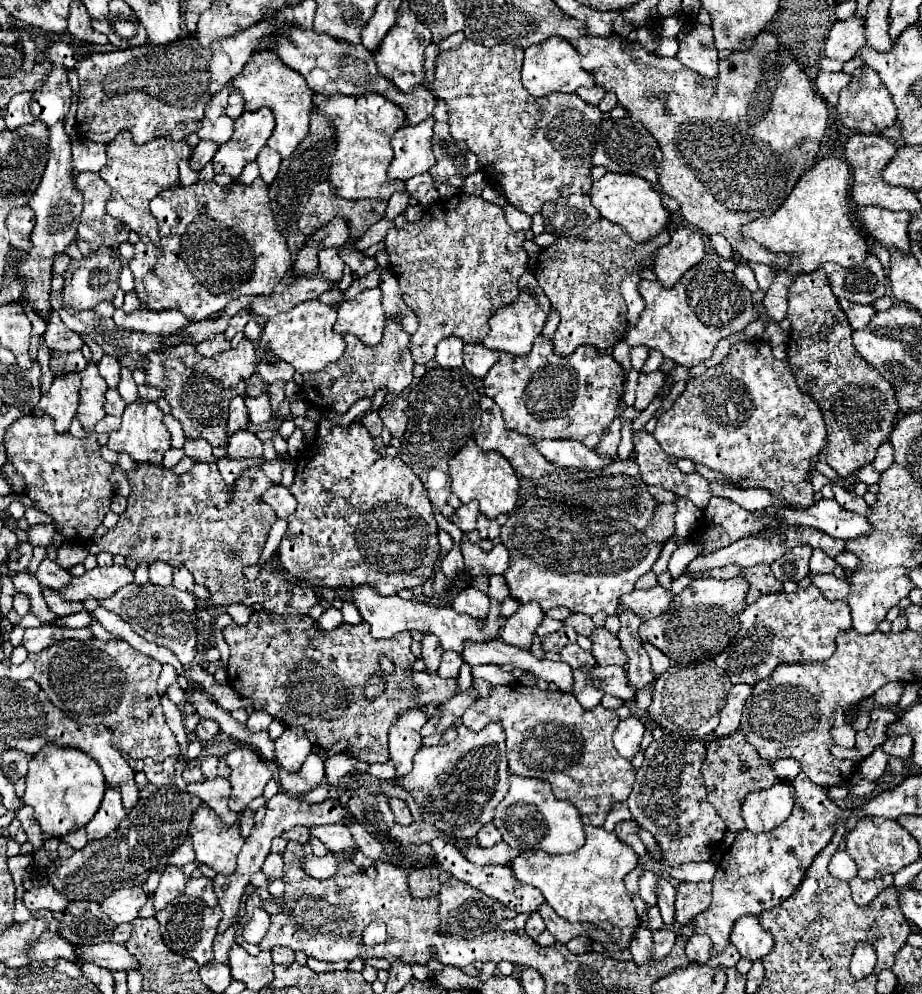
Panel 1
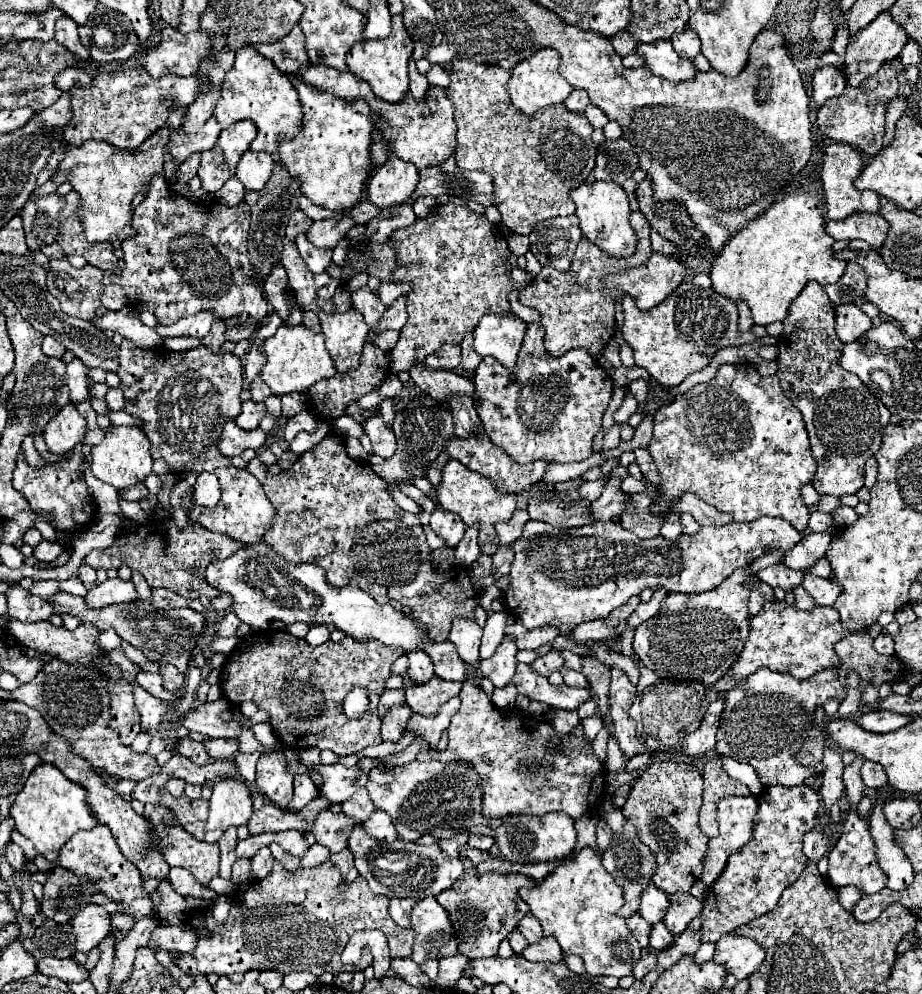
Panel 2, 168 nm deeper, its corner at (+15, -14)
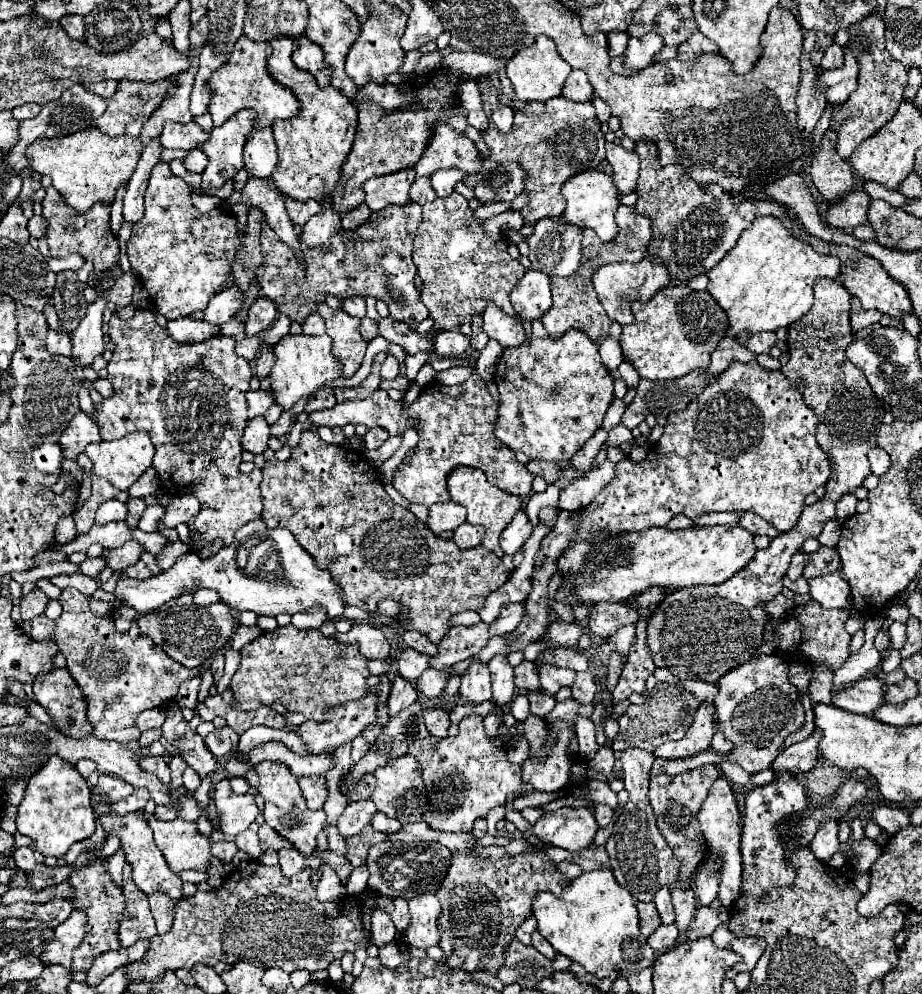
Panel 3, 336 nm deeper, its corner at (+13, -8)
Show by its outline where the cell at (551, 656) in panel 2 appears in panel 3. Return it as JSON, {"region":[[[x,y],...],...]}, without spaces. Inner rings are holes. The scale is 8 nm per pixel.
{"region":[[[541,663],[539,675],[541,675],[541,689],[549,695],[555,695],[563,685],[573,685],[575,681],[575,671],[551,663]]]}

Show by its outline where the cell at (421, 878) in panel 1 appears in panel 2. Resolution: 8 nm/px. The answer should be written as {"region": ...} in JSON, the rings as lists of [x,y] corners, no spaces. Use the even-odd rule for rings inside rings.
{"region":[[[391,899],[389,903],[389,913],[393,917],[393,921],[401,927],[409,927],[409,915],[411,915],[411,909],[415,905],[417,899]]]}

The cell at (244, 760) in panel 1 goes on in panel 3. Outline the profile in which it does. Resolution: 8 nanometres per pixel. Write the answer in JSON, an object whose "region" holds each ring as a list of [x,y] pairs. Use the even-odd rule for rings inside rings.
{"region":[[[221,779],[215,785],[215,807],[217,807],[217,823],[219,829],[225,835],[237,835],[243,833],[257,817],[259,809],[253,801],[253,795],[237,795],[231,785],[229,779]]]}

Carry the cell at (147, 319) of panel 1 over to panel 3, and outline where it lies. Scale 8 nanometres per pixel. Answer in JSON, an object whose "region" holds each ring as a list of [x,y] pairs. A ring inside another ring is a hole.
{"region":[[[237,287],[223,289],[209,301],[209,307],[203,313],[203,321],[211,325],[223,325],[227,323],[239,309],[243,307],[243,293]]]}

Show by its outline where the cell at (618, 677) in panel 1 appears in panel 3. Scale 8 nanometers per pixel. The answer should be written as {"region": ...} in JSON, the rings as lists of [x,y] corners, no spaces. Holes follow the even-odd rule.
{"region":[[[523,661],[515,667],[515,685],[519,689],[529,689],[529,691],[541,689],[539,671],[537,671],[537,665],[533,661]]]}

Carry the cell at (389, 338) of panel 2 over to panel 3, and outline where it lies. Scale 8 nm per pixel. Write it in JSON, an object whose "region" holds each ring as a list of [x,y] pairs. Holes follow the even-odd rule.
{"region":[[[363,317],[363,321],[361,321],[361,335],[363,335],[365,341],[375,339],[375,337],[379,335],[379,331],[377,331],[377,323],[375,323],[373,319],[369,319],[369,317]]]}

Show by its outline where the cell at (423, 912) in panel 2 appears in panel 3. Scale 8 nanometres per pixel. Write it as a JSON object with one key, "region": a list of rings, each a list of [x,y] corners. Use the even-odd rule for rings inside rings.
{"region":[[[425,893],[409,899],[409,911],[411,911],[411,925],[405,931],[405,939],[409,941],[409,945],[419,949],[439,945],[437,921],[441,915],[441,905],[435,893]]]}

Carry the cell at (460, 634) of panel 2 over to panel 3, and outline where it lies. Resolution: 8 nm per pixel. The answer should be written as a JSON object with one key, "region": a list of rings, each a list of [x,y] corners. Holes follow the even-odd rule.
{"region":[[[471,661],[471,665],[461,675],[461,701],[465,703],[483,703],[491,699],[489,669],[483,661]]]}

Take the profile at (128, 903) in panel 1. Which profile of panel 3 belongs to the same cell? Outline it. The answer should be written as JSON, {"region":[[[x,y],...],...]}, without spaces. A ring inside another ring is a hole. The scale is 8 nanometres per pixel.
{"region":[[[73,909],[69,919],[55,927],[55,937],[41,955],[47,965],[63,965],[71,967],[73,951],[83,943],[87,929],[87,913],[83,909]]]}

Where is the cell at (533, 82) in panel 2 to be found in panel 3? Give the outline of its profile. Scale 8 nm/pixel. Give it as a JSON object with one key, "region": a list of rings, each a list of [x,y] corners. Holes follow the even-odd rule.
{"region":[[[539,35],[537,41],[531,47],[521,49],[519,53],[515,53],[507,61],[505,71],[507,71],[509,81],[513,83],[513,89],[515,89],[517,99],[521,99],[521,101],[547,101],[551,97],[559,97],[561,95],[561,89],[565,85],[565,79],[571,73],[571,65],[565,63],[559,57],[559,53],[557,53],[555,43],[551,41],[551,37]]]}

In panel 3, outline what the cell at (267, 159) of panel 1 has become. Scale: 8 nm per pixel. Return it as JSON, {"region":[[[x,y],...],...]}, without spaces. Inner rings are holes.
{"region":[[[271,127],[261,131],[251,131],[251,137],[247,137],[243,163],[249,175],[261,177],[261,179],[271,177],[277,165],[277,145],[275,145]]]}

